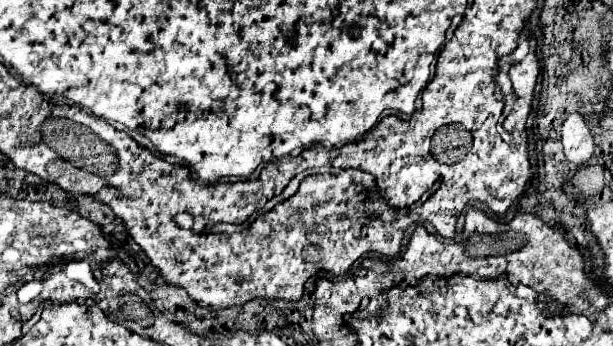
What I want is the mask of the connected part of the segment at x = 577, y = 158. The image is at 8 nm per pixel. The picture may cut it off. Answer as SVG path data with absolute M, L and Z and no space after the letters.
M569 115L563 123L563 133L561 133L561 143L563 151L569 163L573 163L577 169L585 167L589 159L593 157L595 143L593 135L581 115Z

